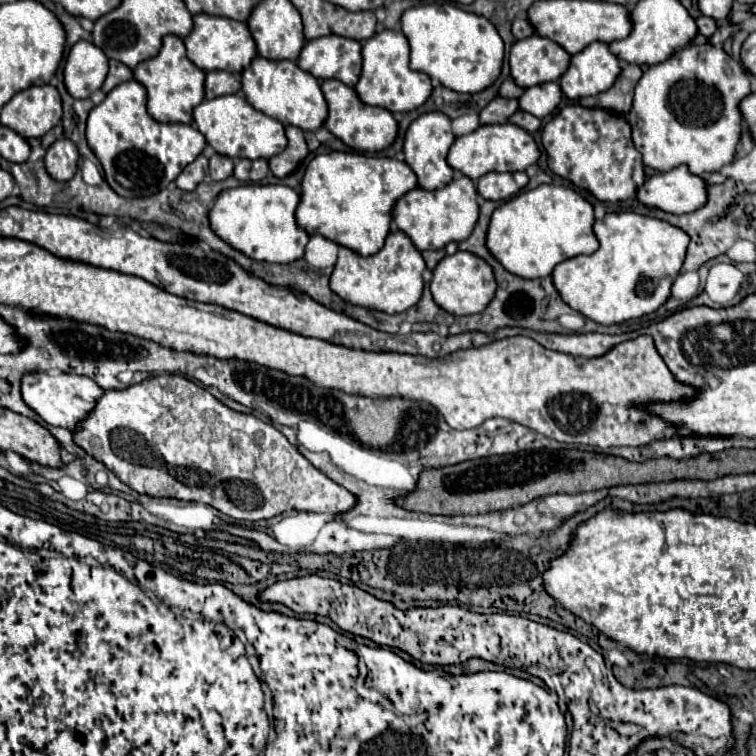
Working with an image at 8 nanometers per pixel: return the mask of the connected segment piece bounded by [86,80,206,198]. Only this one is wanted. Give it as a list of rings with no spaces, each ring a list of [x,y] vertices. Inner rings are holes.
[[[128,80],[120,86],[116,86],[104,98],[102,104],[92,108],[92,112],[88,116],[86,138],[88,138],[88,146],[92,148],[92,152],[96,154],[96,158],[100,160],[100,164],[104,168],[104,178],[110,184],[110,188],[114,192],[118,192],[120,196],[130,196],[130,198],[152,196],[152,194],[164,190],[172,180],[178,178],[178,174],[198,154],[202,154],[202,150],[206,146],[204,134],[200,134],[198,128],[194,128],[190,124],[162,124],[162,122],[156,122],[146,110],[146,88],[136,80]]]

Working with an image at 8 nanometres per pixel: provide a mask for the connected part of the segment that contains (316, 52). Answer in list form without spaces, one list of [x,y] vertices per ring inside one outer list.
[[[322,36],[308,40],[300,52],[298,66],[312,76],[336,78],[346,86],[356,86],[362,72],[362,46],[358,40],[344,36]]]

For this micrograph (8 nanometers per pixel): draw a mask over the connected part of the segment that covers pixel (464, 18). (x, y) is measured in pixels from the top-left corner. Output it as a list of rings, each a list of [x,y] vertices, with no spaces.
[[[440,2],[440,4],[424,4],[424,6],[414,6],[402,14],[402,32],[410,42],[410,68],[428,74],[430,78],[440,80],[442,86],[452,88],[456,92],[464,94],[476,94],[482,92],[484,88],[492,86],[500,72],[502,72],[502,62],[504,62],[504,40],[500,38],[496,26],[474,12],[466,12],[450,2]]]

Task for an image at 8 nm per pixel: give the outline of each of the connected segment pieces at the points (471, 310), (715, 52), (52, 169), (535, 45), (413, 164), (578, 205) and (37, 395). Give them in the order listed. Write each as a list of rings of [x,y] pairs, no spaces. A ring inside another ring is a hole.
[[[456,252],[454,256],[446,256],[436,268],[434,278],[430,282],[432,296],[440,308],[444,308],[450,314],[466,316],[466,314],[478,314],[482,312],[492,296],[496,294],[496,278],[486,260],[472,252]]]
[[[712,44],[688,46],[676,52],[670,60],[650,66],[634,92],[634,106],[628,114],[628,124],[632,128],[632,140],[636,150],[642,154],[644,164],[668,172],[680,164],[686,164],[692,174],[718,172],[722,166],[730,164],[736,154],[736,144],[742,134],[742,112],[740,102],[750,94],[750,74],[732,60],[722,48]]]
[[[60,138],[46,150],[44,164],[54,180],[68,182],[78,170],[78,158],[80,154],[76,144],[70,138]]]
[[[530,36],[518,40],[510,50],[510,70],[516,84],[530,88],[536,84],[560,80],[568,70],[570,54],[550,38]]]
[[[426,112],[410,124],[410,128],[406,132],[406,140],[404,140],[404,154],[406,154],[408,166],[414,170],[416,178],[418,178],[420,188],[438,190],[452,182],[454,168],[446,162],[446,156],[448,156],[448,150],[454,144],[454,140],[456,140],[456,136],[452,132],[452,120],[448,116],[444,116],[444,112]]]
[[[542,184],[514,196],[494,210],[486,244],[508,272],[524,278],[544,278],[552,274],[556,264],[598,250],[600,244],[592,226],[594,208],[584,196],[566,186]]]
[[[34,372],[24,376],[22,380],[22,396],[24,402],[36,410],[36,414],[48,422],[50,426],[60,426],[60,428],[78,428],[82,420],[86,420],[92,410],[96,408],[98,400],[104,396],[104,388],[98,386],[94,380],[88,376],[78,376],[78,374],[64,374],[64,372]]]

